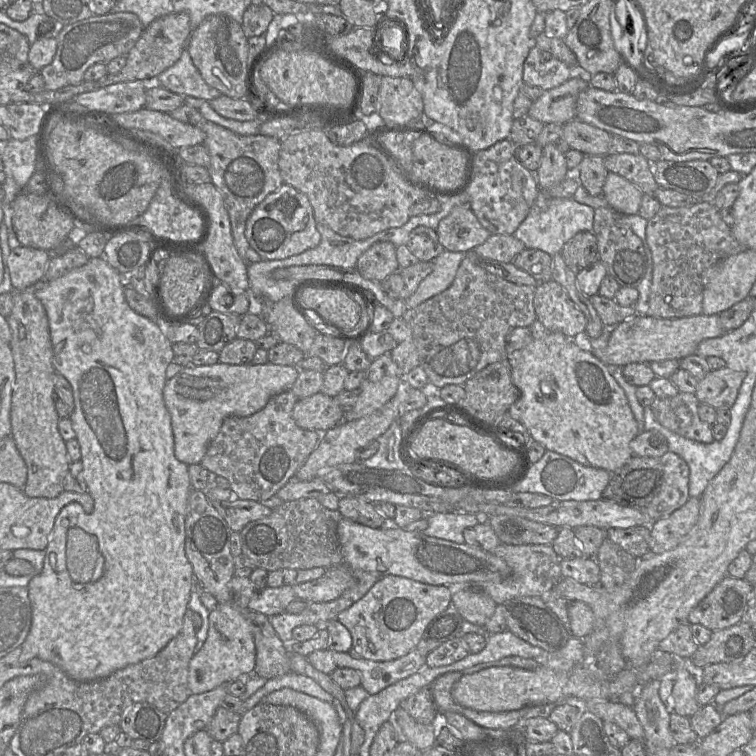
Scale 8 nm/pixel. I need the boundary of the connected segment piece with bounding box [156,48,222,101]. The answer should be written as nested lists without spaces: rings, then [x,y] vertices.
[[[188,48],[182,51],[176,63],[156,78],[161,87],[181,96],[192,96],[211,101],[222,95],[217,89],[206,84],[192,62]]]

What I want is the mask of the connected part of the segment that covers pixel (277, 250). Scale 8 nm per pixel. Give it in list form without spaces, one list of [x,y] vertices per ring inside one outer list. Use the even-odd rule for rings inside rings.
[[[285,183],[254,208],[246,222],[245,237],[263,260],[289,258],[317,247],[321,241],[308,197]]]

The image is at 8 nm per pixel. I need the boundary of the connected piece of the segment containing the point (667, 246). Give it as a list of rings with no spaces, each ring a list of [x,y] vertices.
[[[708,202],[684,207],[662,205],[648,220],[646,238],[653,257],[647,315],[666,319],[702,314],[702,274],[724,258],[747,249],[735,239],[719,210]]]

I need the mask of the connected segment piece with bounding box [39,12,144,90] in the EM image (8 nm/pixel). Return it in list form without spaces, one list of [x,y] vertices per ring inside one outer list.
[[[110,12],[64,26],[57,32],[57,51],[53,61],[39,73],[43,77],[45,90],[58,90],[83,81],[85,71],[96,63],[107,65],[119,56],[127,56],[139,39],[144,27],[132,12]]]

